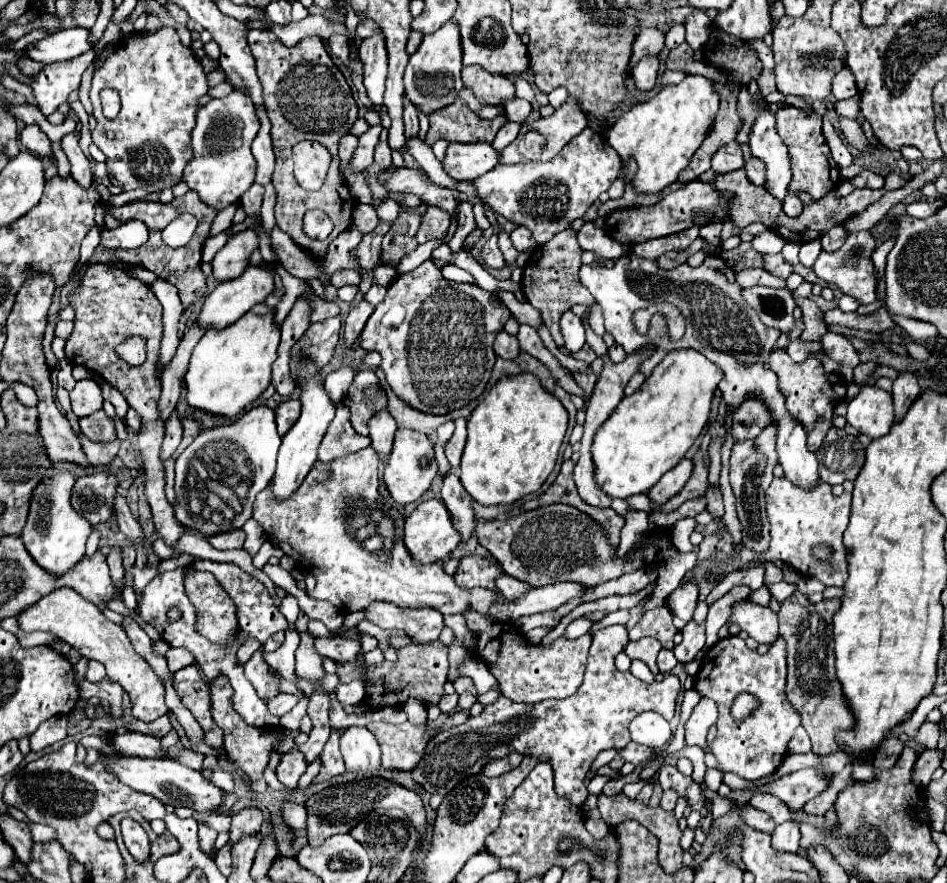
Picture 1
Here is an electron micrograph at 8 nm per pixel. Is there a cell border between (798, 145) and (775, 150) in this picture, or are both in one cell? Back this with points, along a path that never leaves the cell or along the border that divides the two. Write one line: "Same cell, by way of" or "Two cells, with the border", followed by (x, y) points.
Two cells, with the border (775, 116), (776, 130), (788, 149), (792, 171), (792, 179), (788, 184), (787, 194), (783, 202)

